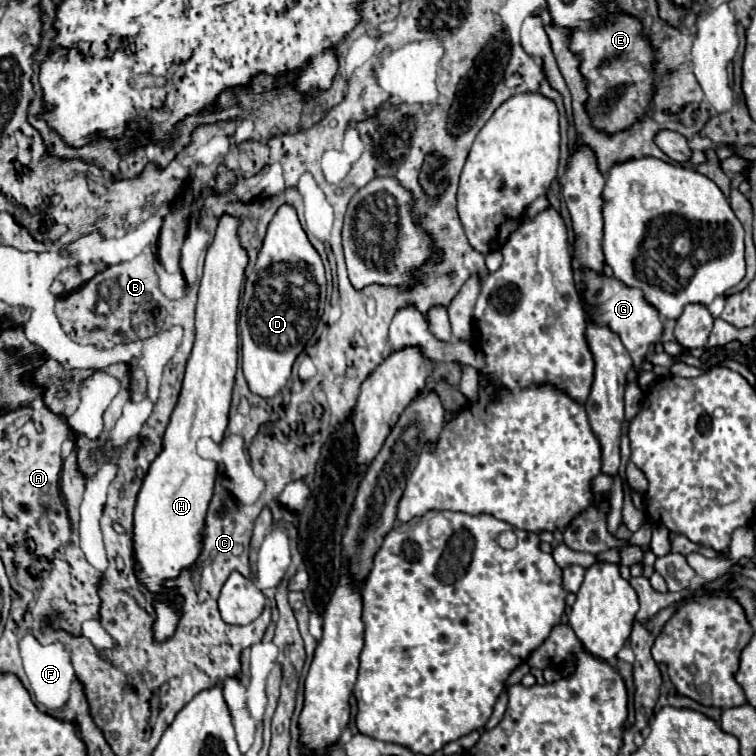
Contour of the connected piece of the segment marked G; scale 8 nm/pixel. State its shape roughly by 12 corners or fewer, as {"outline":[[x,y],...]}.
{"outline":[[586,272],[590,318],[620,334],[636,370],[662,320],[636,288]]}

